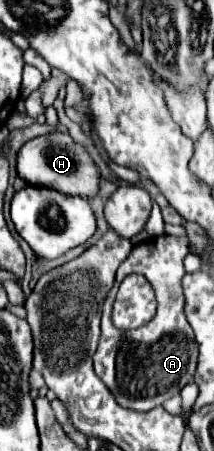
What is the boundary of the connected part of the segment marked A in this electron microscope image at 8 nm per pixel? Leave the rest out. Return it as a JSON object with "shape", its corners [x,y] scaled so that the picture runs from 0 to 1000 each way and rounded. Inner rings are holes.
{"shape":[[[701,525],[692,534],[636,543],[607,570],[551,592],[542,627],[505,650],[472,701],[472,743],[458,774],[439,783],[439,823],[533,871],[542,889],[626,911],[701,911],[710,902],[757,898],[776,885],[841,871],[860,854],[897,845],[925,800],[925,765],[907,752],[907,734],[860,698],[860,645],[850,614],[869,610],[860,570],[888,561],[879,525]],[[607,605],[673,610],[738,667],[738,690],[710,716],[682,716],[654,729],[561,734],[523,716],[523,681],[542,661],[551,632]]]}

